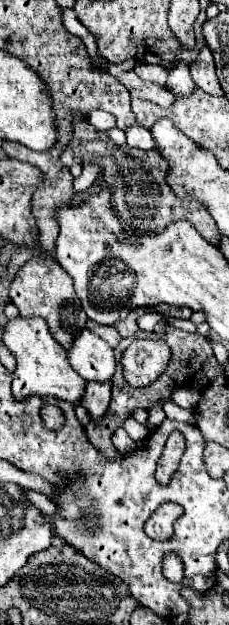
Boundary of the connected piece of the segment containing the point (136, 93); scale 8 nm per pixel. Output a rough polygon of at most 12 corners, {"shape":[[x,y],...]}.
{"shape":[[133,71],[119,75],[133,99],[171,107],[175,95]]}

